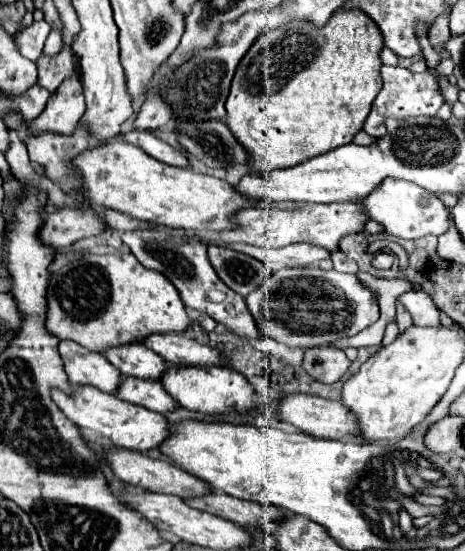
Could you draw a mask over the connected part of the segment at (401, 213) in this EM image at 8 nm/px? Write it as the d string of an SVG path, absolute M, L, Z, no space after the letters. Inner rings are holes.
M385 180L381 182L381 188L375 188L365 200L355 200L363 206L369 220L379 222L387 234L397 238L423 238L427 234L441 236L449 228L449 212L445 204L433 196L431 192L425 192L417 184L409 184L405 180Z

